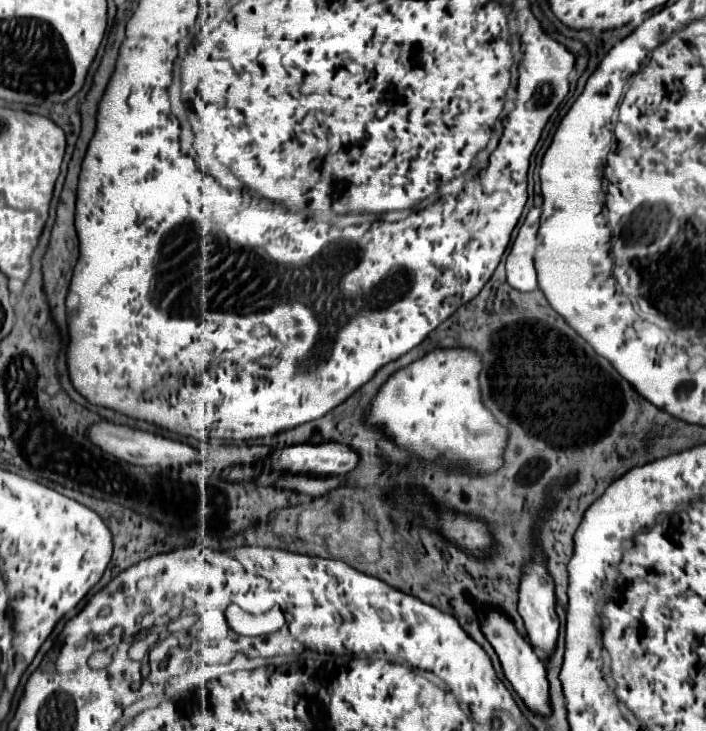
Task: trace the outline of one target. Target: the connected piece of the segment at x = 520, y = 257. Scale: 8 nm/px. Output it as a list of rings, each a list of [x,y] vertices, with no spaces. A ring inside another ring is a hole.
[[[530,209],[506,259],[508,283],[518,291],[534,291],[538,287],[532,259],[538,239],[538,227],[540,227],[540,209]]]

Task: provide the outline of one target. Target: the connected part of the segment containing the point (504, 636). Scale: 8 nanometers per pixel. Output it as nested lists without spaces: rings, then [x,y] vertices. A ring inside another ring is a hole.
[[[480,607],[480,627],[484,627],[484,637],[494,647],[506,679],[512,683],[514,691],[524,699],[528,709],[538,715],[550,715],[546,667],[544,661],[538,657],[538,653],[534,651],[534,647],[528,643],[528,639],[516,629],[516,625],[506,615],[500,615],[500,611],[488,611],[486,607]]]

